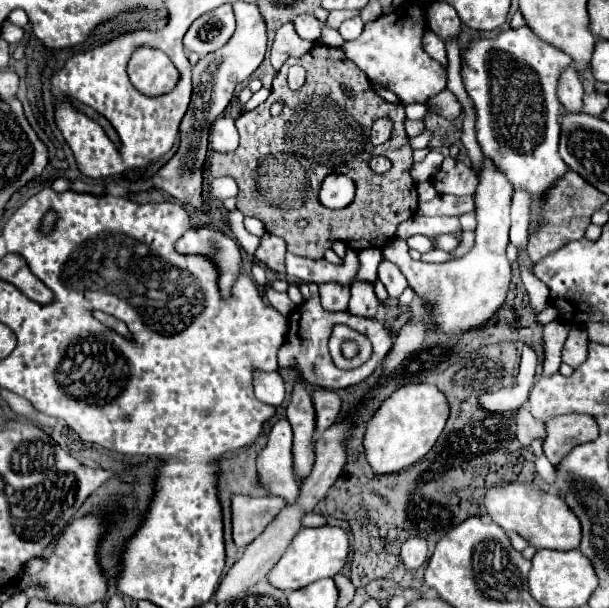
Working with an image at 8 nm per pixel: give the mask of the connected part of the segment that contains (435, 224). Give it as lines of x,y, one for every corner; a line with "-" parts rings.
412,216
408,220
404,220
398,230
396,230
396,238
400,240
408,240
414,234
424,234
424,236
436,236
436,234
446,234
452,232
460,238
460,224
456,222
458,218
450,218
450,216
434,216
434,218
426,218
426,216

